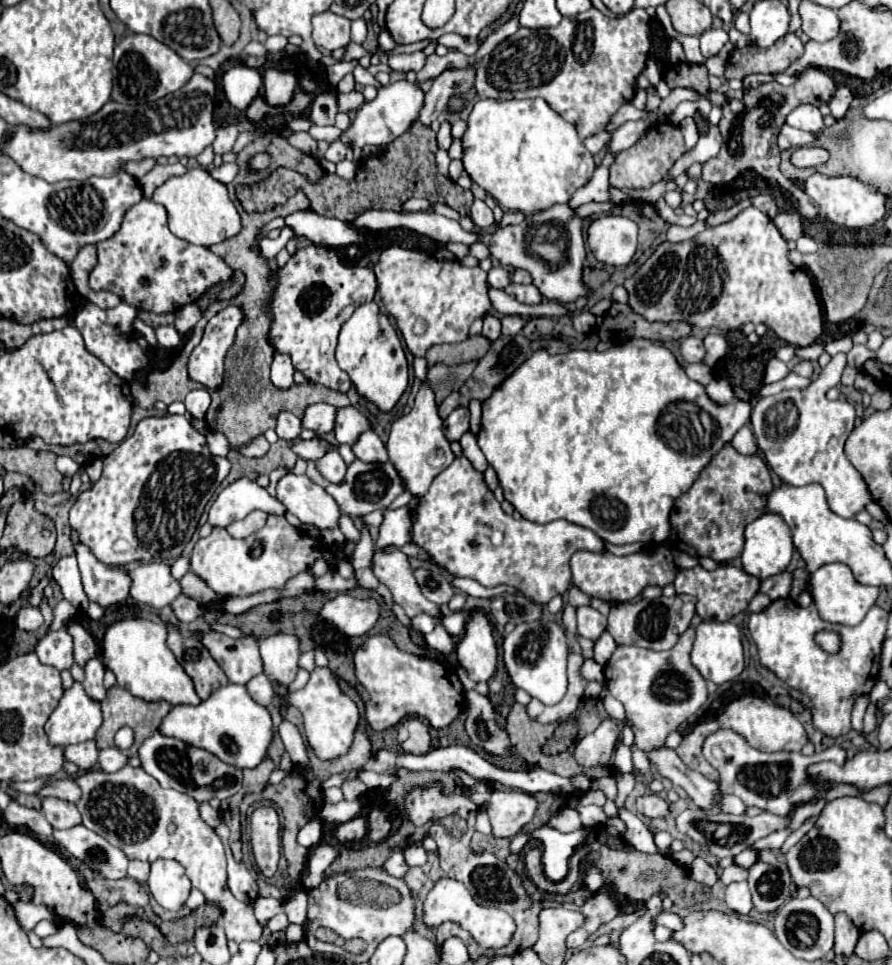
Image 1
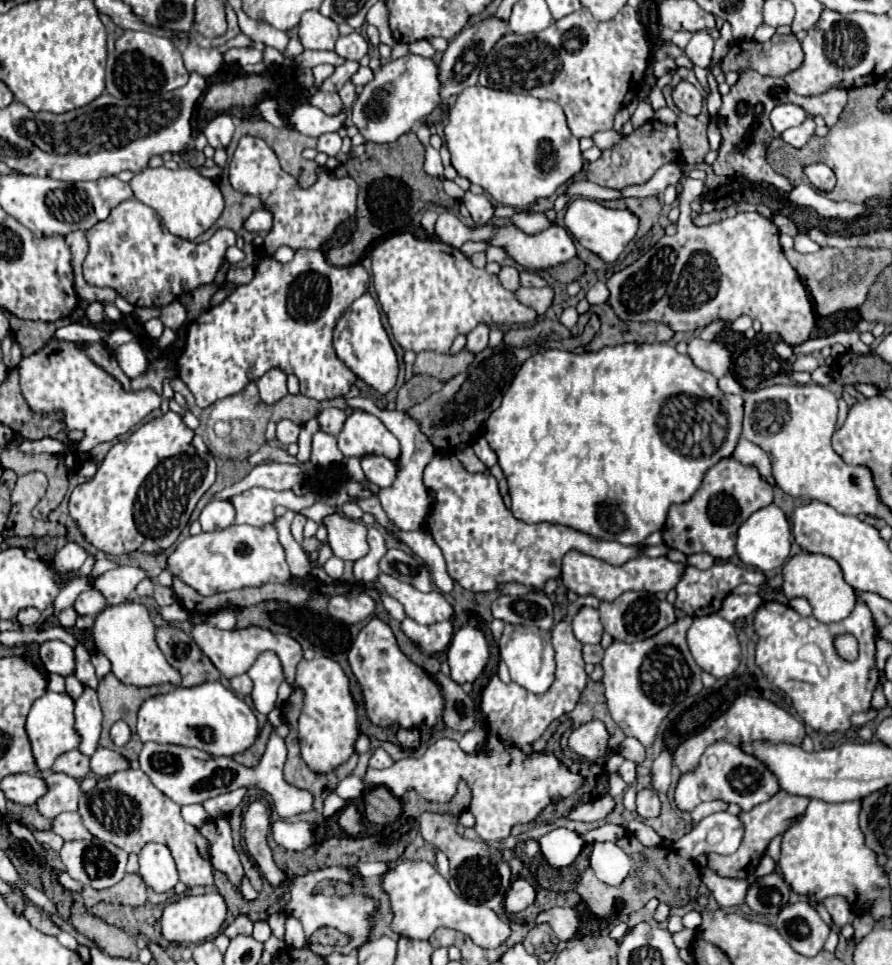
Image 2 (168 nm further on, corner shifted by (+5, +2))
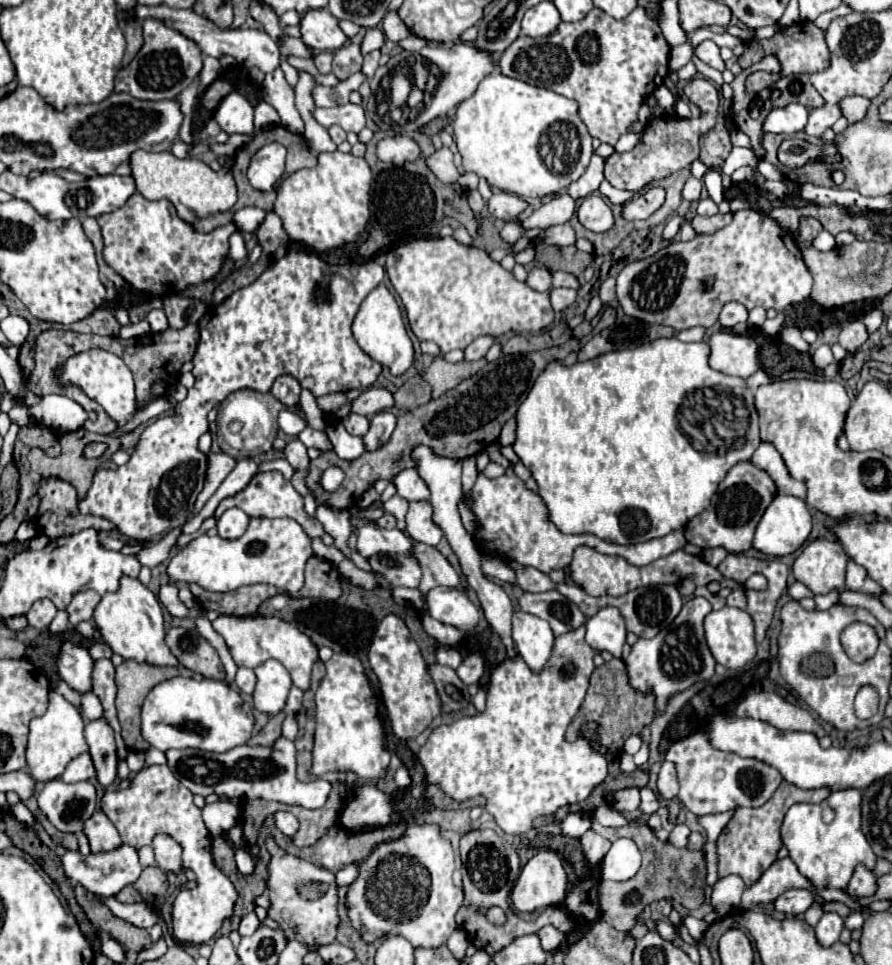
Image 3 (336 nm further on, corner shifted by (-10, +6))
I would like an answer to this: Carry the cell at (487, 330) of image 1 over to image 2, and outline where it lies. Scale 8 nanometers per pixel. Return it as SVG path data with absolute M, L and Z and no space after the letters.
M478 325L476 329L472 329L466 335L466 349L472 353L480 353L484 351L488 345L488 327L486 325Z

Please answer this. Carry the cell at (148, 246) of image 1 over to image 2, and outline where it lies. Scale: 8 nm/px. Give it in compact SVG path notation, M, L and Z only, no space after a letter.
M136 199L122 201L112 209L108 221L88 229L86 237L90 251L84 259L84 279L96 287L112 287L120 297L138 307L164 307L180 295L212 283L226 249L236 245L232 229L218 229L204 243L180 239L162 225L152 207Z

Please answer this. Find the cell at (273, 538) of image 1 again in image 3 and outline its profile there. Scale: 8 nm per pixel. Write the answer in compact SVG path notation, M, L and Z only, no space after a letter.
M251 519L247 531L239 539L223 539L219 535L201 535L187 543L169 563L167 573L171 581L199 583L207 591L233 591L241 585L267 583L289 595L303 587L303 569L313 555L309 537L295 519Z

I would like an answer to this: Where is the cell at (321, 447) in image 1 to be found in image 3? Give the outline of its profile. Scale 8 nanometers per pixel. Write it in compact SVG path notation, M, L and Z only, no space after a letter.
M341 423L329 425L327 431L329 431L329 441L331 441L331 445L333 445L333 451L335 451L341 459L357 459L357 457L365 451L361 437L349 435Z

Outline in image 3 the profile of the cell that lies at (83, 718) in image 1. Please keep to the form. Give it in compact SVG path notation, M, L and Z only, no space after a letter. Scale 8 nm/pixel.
M57 691L49 693L49 709L45 715L35 717L31 721L29 731L29 745L27 745L27 765L29 773L35 777L35 781L51 781L59 777L67 763L75 759L77 755L87 751L87 741L83 737L83 717L75 705L71 705L63 695Z

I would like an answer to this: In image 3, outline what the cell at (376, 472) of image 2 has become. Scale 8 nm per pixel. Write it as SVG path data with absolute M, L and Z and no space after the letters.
M403 469L399 471L391 483L397 489L397 495L407 499L407 501L421 501L421 499L429 499L427 493L427 485L423 485L423 479L415 473L415 469Z

